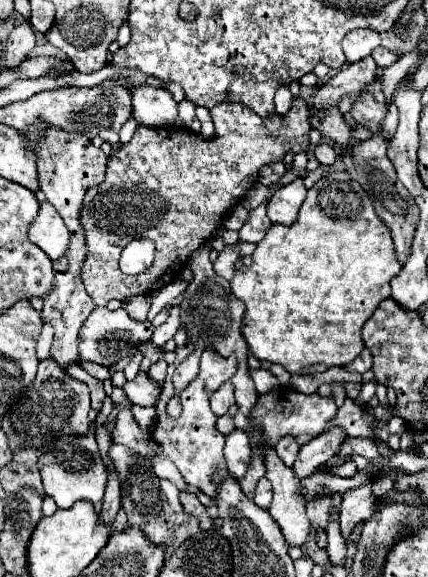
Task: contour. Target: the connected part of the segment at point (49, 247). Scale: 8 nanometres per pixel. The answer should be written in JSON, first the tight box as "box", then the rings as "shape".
{"box":[29,203,69,261],"shape":[[[41,203],[39,217],[29,227],[29,239],[37,247],[41,247],[53,261],[61,259],[69,251],[69,229],[51,203]]]}

